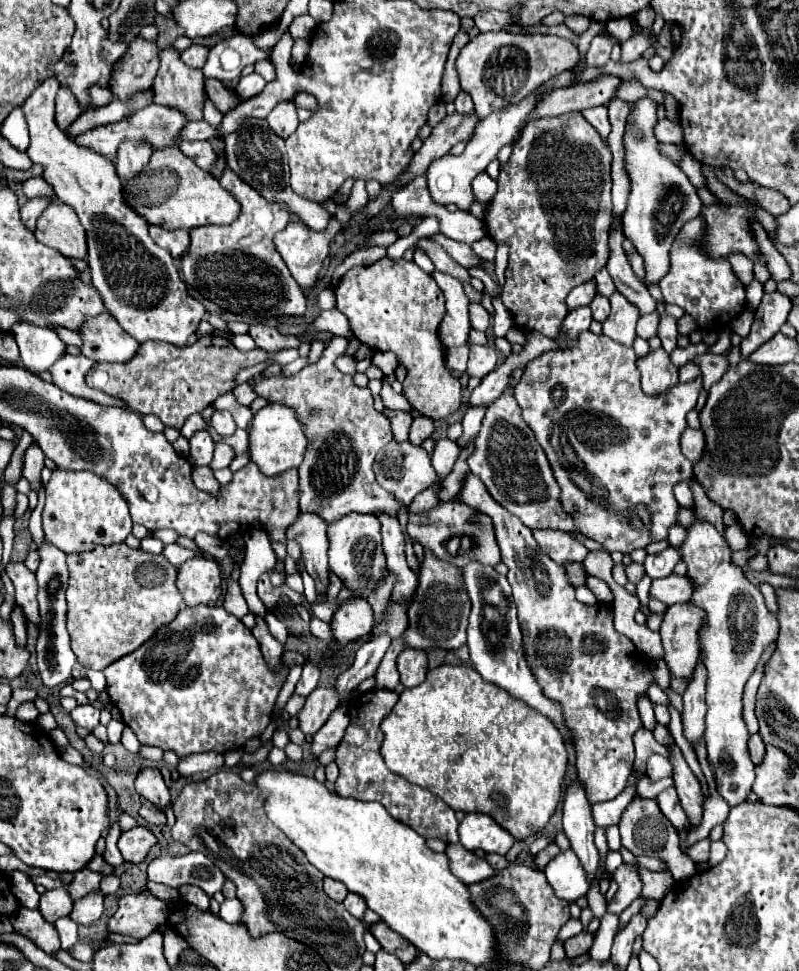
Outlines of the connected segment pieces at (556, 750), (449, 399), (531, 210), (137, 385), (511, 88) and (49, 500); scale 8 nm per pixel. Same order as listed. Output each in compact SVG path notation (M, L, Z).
M441 665L441 667L429 669L427 679L421 685L417 685L413 689L405 689L401 693L401 697L399 697L397 705L393 707L393 711L389 713L389 717L383 719L381 729L385 733L385 741L381 745L381 755L383 755L383 761L387 763L387 769L391 769L391 773L399 773L409 783L415 783L415 785L435 793L453 811L487 813L487 815L495 817L495 821L499 821L499 825L503 825L503 829L507 829L515 837L515 841L525 841L525 839L537 835L539 831L543 831L561 801L561 787L563 787L563 781L567 775L567 763L569 763L561 733L555 729L555 725L551 725L551 721L547 721L547 717L539 717L539 713L531 713L531 709L527 709L527 705L523 705L523 701L515 701L515 697L511 697L505 689L499 689L497 685L483 681L483 677L479 677L479 673L475 673L475 669L471 669L471 667Z
M385 255L369 267L353 267L339 281L337 289L337 309L349 319L349 327L363 345L373 351L391 351L397 355L397 363L407 369L407 377L403 381L403 395L411 403L415 411L429 419L445 419L461 407L461 383L453 375L453 371L445 365L445 345L437 335L437 327L445 315L445 295L435 283L435 279L425 273L415 261L391 259Z
M565 113L531 121L521 131L511 159L501 167L499 191L487 207L487 233L497 243L511 247L511 225L515 225L515 325L521 331L539 331L555 337L567 317L565 297L583 281L591 281L609 257L611 229L611 153L607 143L587 125L583 115Z
M219 335L201 337L191 347L183 349L175 345L163 345L161 341L147 341L145 345L141 345L139 355L133 357L129 363L97 363L95 367L91 367L85 383L93 389L121 397L135 413L157 415L163 425L179 429L191 413L201 413L205 407L213 405L219 395L233 391L235 377L241 369L253 367L257 363L283 367L297 357L297 349L267 353L257 347L251 353L243 353L235 349L229 339Z
M507 31L481 33L459 51L455 61L461 89L471 95L479 121L491 111L519 103L527 93L533 93L545 81L557 77L565 69L573 69L575 65L577 47L571 41L557 35L521 37Z
M55 469L45 483L43 531L45 537L65 553L83 553L97 545L121 543L131 533L131 525L127 501L107 479L91 471Z

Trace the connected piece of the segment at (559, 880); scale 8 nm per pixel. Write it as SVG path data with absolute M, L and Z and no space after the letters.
M571 849L561 851L557 857L553 857L543 873L547 875L549 885L555 889L555 895L565 901L575 901L589 891L587 871Z

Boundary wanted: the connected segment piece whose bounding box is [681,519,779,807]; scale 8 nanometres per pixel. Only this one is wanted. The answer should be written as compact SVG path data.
M695 519L687 529L687 539L681 545L683 561L689 567L689 577L695 581L691 603L707 613L707 625L701 629L701 653L705 657L707 679L707 729L705 741L709 751L709 765L717 783L719 795L735 807L747 801L755 781L755 765L749 759L747 739L749 731L741 715L741 697L747 679L751 677L763 649L779 635L779 621L765 607L761 591L751 585L743 569L731 563L731 549L721 533L705 521Z

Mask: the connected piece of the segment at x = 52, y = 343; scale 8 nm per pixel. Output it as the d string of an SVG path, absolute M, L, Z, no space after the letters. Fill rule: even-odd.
M17 323L11 335L19 345L21 365L33 375L49 371L55 361L59 361L67 353L67 345L51 329L31 327L29 323Z

